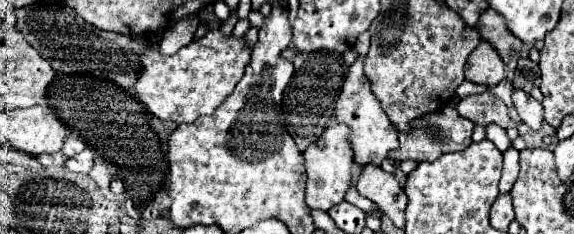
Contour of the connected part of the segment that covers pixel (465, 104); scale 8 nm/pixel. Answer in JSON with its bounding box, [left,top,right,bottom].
[457,90,511,128]

